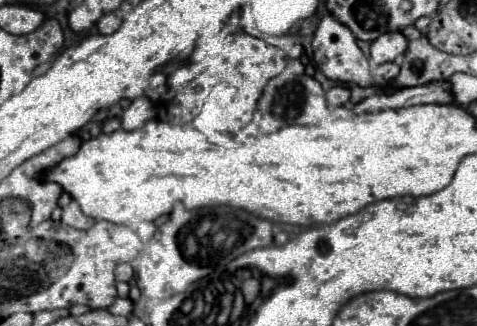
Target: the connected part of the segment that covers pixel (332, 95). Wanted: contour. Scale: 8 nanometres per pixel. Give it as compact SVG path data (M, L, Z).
M332 87L326 91L326 101L330 103L330 107L340 107L340 105L346 105L350 101L350 89L348 87Z

